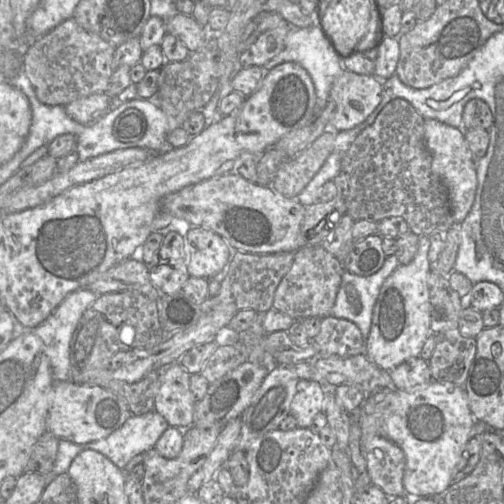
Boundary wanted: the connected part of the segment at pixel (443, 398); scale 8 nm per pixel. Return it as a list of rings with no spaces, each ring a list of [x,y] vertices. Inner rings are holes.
[[[432,380],[413,391],[394,390],[387,395],[389,395],[389,416],[385,419],[385,433],[386,437],[396,443],[405,454],[403,486],[406,496],[423,498],[443,496],[454,482],[454,470],[461,459],[464,447],[475,435],[477,421],[470,410],[464,387]]]

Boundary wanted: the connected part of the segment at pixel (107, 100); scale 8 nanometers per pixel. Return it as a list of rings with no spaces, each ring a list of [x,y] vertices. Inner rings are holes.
[[[96,93],[76,99],[65,106],[66,113],[80,124],[89,124],[111,108],[113,99],[106,93]]]

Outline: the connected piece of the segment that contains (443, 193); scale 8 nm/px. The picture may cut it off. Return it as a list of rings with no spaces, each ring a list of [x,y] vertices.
[[[396,98],[388,102],[375,121],[351,143],[342,158],[341,171],[348,176],[346,213],[354,221],[368,220],[378,223],[386,218],[402,217],[410,231],[418,236],[446,232],[454,225],[447,189],[431,171],[432,156],[425,144],[424,121],[408,101]]]

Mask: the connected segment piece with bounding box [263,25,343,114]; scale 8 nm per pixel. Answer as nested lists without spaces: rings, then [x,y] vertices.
[[[315,25],[308,28],[291,27],[287,37],[284,49],[269,60],[264,66],[265,72],[275,66],[293,61],[300,64],[310,75],[316,93],[316,104],[313,114],[318,114],[326,106],[335,78],[343,71],[342,59],[339,53],[331,46],[322,32]]]

